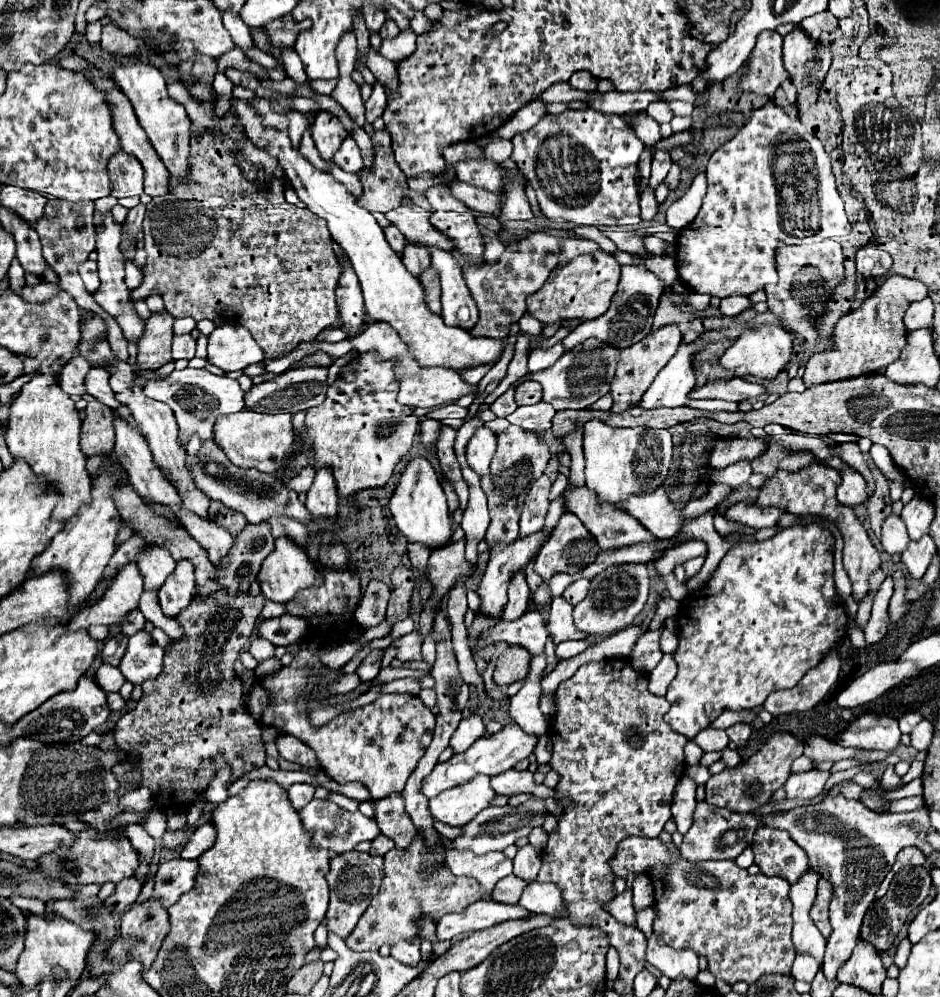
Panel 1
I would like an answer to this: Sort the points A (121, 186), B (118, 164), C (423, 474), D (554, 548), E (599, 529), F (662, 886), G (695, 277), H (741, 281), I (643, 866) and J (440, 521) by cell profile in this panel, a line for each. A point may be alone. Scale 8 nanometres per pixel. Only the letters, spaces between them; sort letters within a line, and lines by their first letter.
A B
C J
D
E
F I
G H

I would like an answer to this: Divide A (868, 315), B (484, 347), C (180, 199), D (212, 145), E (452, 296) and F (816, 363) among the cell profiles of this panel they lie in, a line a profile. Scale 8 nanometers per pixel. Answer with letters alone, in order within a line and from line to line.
A F
B
C D
E

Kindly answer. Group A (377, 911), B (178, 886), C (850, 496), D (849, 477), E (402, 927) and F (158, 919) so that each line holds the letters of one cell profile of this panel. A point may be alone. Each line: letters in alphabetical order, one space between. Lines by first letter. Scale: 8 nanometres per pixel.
A E
B
C D
F

